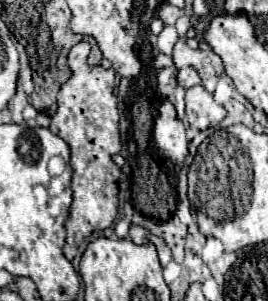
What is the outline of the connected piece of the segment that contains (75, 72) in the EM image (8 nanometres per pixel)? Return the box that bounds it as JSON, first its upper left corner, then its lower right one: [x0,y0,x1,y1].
[50,41,122,261]

